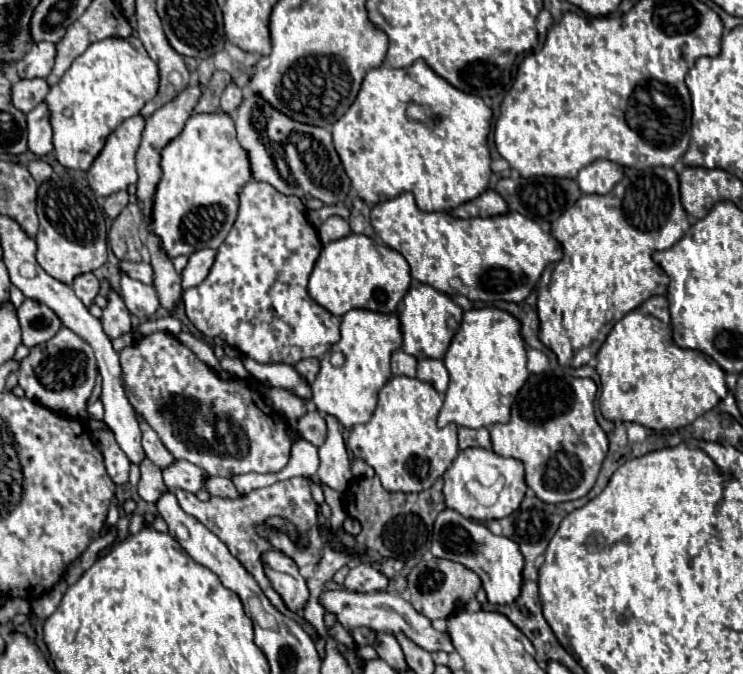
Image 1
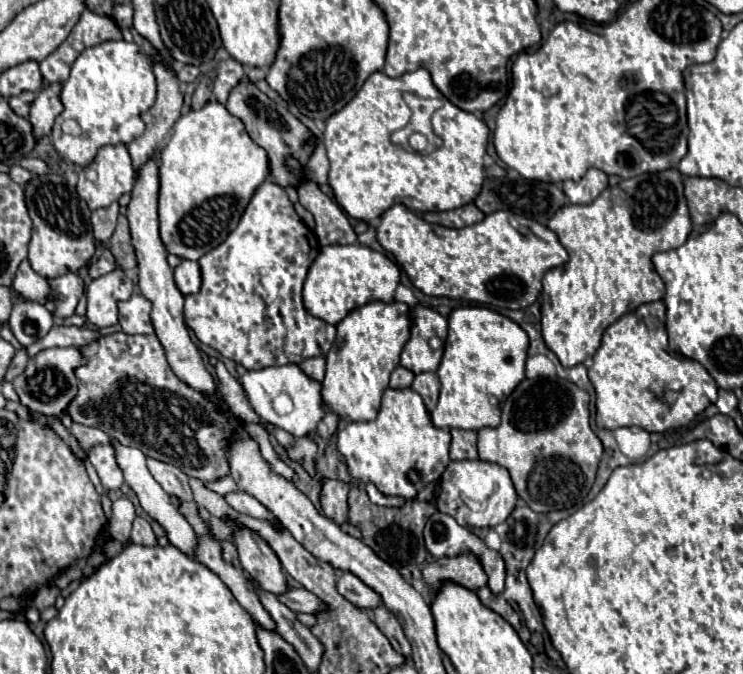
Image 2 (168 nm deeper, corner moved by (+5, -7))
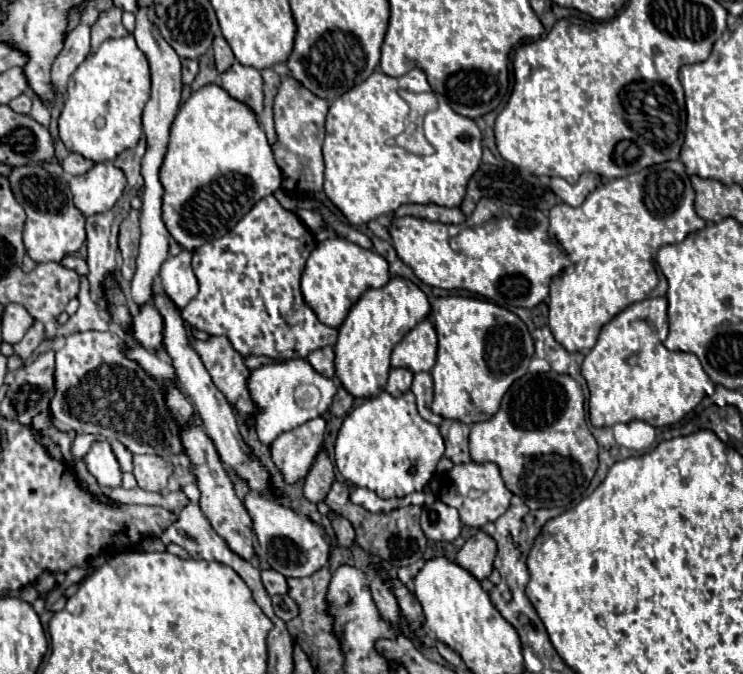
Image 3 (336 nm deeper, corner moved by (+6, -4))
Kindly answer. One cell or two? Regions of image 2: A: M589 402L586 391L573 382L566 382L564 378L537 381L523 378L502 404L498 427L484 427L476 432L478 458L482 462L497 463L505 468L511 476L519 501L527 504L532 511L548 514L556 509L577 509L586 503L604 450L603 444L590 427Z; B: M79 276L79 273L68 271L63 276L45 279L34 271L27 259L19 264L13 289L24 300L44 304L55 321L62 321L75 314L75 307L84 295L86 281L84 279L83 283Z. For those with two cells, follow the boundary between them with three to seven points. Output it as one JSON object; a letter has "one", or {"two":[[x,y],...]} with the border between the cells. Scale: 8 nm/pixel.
{"A":"one","B":{"two":[[47,279],[51,296],[44,304]]}}

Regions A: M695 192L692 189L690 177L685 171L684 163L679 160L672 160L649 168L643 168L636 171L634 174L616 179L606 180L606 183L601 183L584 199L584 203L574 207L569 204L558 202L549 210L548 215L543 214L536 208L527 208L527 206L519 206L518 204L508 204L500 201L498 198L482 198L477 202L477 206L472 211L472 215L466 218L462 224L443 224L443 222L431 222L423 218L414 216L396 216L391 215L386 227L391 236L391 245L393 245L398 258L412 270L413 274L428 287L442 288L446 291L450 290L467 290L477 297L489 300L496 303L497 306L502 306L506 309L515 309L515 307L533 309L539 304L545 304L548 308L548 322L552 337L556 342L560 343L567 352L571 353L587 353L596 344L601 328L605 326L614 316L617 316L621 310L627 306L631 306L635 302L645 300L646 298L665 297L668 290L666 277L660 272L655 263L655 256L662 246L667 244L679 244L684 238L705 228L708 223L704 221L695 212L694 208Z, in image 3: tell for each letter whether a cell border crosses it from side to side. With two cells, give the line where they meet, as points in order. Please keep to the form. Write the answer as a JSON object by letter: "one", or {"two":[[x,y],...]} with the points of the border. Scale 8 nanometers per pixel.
{"A":{"two":[[548,215],[548,232],[567,255],[569,264],[550,280],[545,304]]}}

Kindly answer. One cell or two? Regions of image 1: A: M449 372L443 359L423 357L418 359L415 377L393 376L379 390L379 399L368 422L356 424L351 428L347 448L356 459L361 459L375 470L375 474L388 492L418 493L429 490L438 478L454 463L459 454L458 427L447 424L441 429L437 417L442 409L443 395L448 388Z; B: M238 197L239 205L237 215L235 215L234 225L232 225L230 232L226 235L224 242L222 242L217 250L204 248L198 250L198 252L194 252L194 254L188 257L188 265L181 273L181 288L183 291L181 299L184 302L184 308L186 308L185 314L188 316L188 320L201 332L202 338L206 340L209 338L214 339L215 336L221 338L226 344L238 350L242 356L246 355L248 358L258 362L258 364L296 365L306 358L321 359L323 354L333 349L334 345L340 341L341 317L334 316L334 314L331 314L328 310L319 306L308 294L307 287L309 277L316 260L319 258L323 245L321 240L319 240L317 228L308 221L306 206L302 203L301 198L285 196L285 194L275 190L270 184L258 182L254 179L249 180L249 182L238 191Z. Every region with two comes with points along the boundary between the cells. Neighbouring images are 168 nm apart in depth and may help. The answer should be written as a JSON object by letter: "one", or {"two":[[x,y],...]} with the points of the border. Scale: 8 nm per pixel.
{"A":{"two":[[414,377],[427,381],[442,395]]},"B":{"two":[[217,250],[205,278],[198,285],[183,291]]}}

